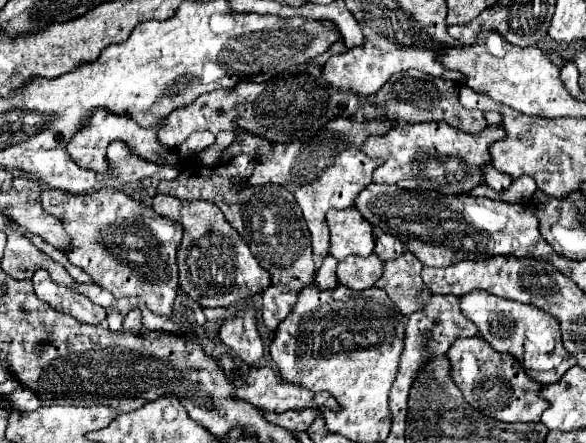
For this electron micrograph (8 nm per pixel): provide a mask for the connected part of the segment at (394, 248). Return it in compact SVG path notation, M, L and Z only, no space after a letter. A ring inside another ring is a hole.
M374 229L374 241L376 241L374 253L376 253L382 261L394 261L394 259L398 259L398 257L404 253L402 241L398 241L396 237L386 235L386 233L378 231L378 229Z

